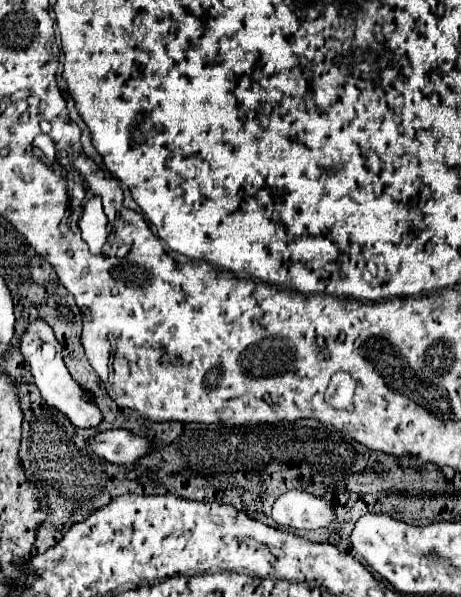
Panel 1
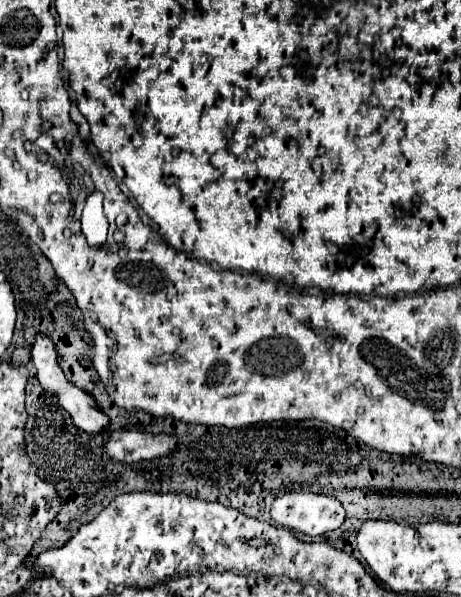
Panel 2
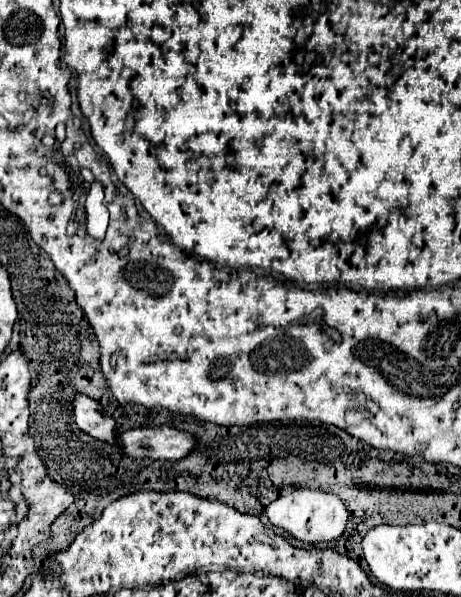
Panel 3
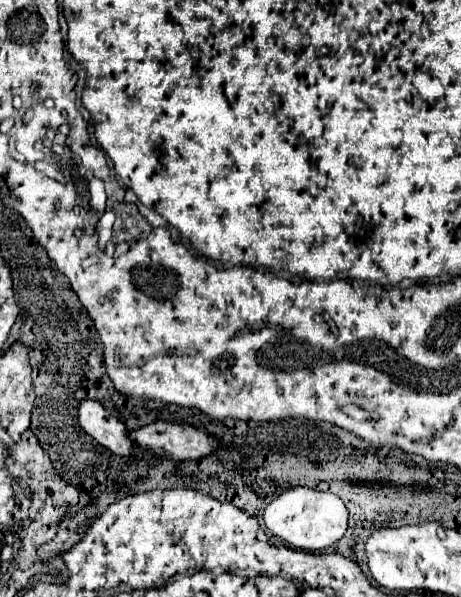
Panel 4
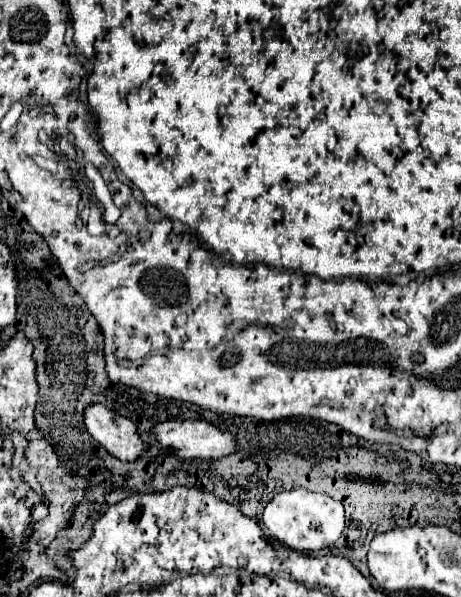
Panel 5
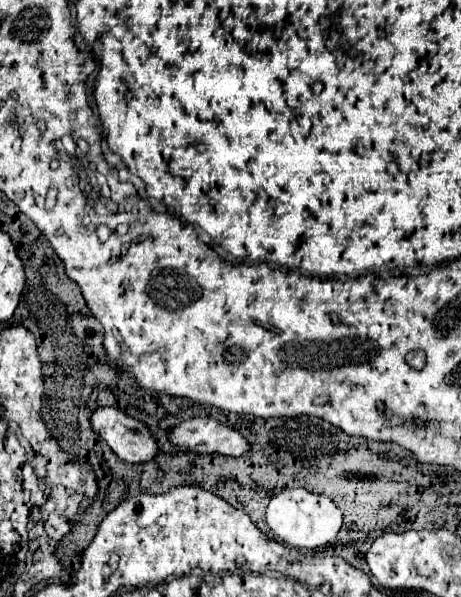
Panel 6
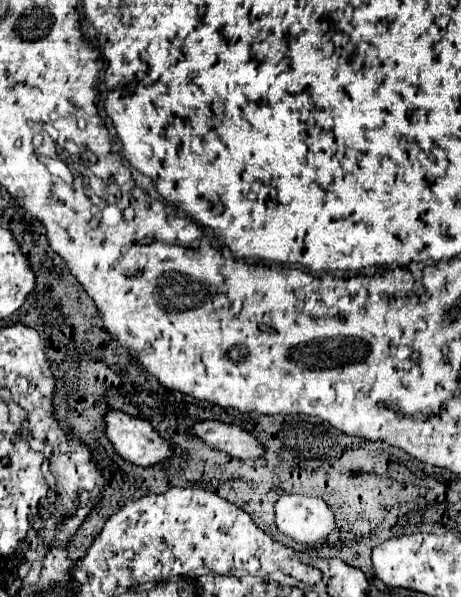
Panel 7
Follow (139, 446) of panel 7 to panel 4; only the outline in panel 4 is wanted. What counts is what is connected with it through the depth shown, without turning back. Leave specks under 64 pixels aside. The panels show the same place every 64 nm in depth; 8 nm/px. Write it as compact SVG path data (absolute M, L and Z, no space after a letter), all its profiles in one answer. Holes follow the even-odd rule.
M84 400L80 404L80 426L98 444L108 448L116 456L130 456L134 452L132 438L122 420L110 414L100 402Z

